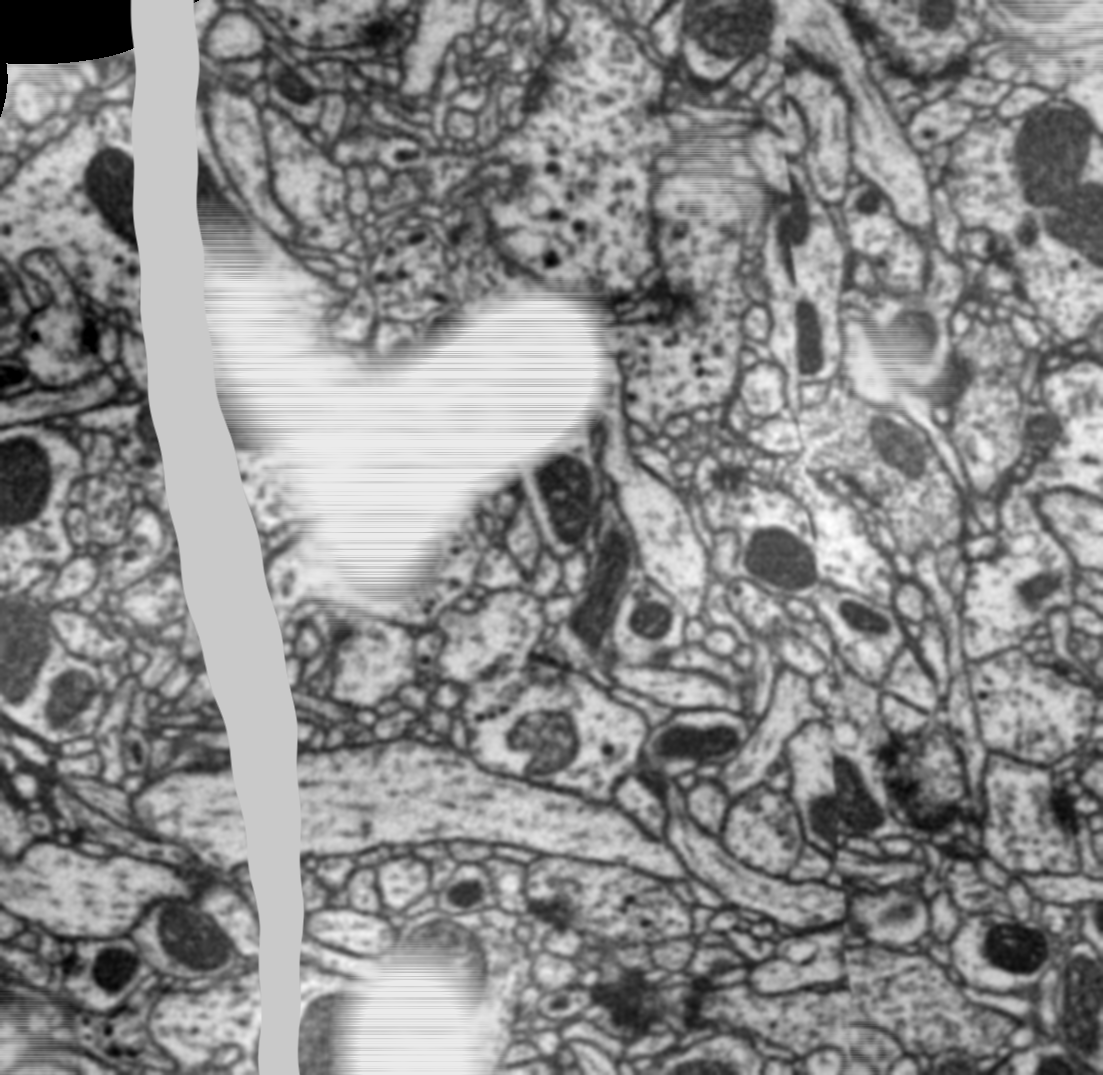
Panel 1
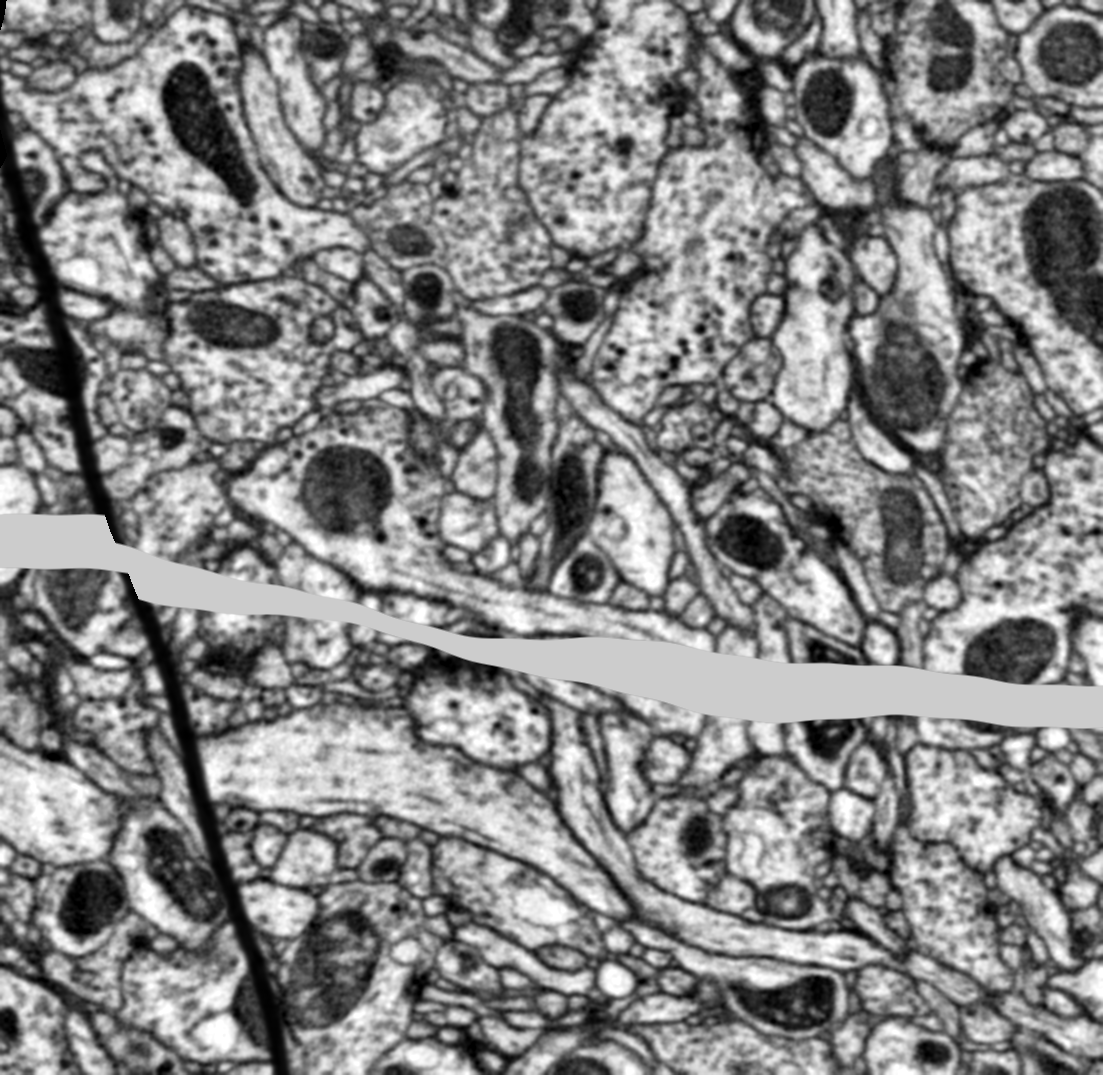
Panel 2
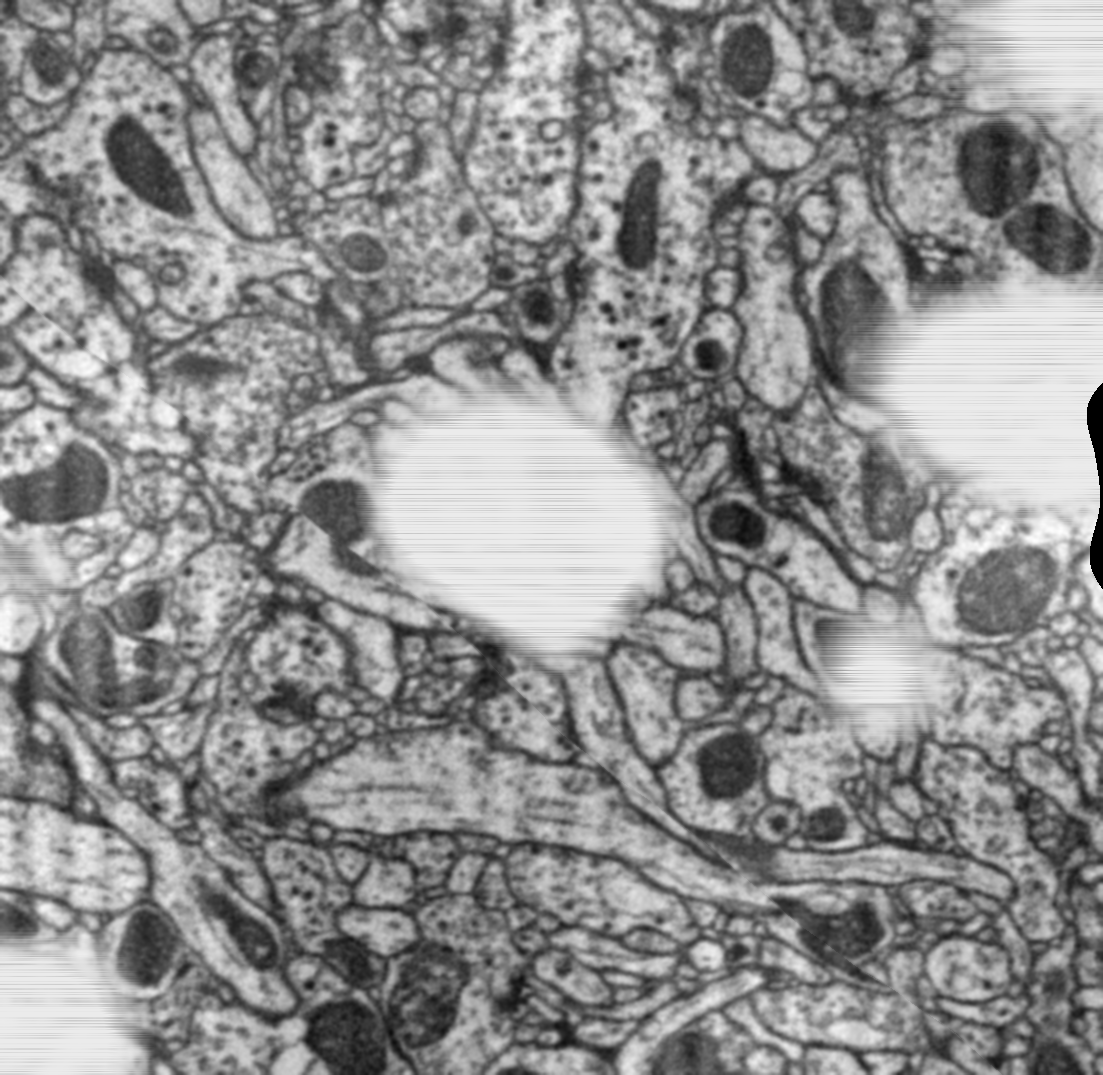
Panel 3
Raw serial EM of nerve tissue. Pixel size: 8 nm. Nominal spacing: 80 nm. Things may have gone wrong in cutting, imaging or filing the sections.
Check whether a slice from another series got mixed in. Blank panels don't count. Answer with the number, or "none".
none

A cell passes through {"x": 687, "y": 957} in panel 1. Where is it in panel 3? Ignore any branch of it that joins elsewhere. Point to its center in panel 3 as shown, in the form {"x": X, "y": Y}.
{"x": 653, "y": 942}

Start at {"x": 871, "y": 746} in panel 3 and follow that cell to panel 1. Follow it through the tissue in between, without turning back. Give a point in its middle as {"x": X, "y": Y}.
{"x": 904, "y": 720}

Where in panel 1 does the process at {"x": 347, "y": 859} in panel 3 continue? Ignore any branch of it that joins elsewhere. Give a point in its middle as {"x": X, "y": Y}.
{"x": 361, "y": 889}

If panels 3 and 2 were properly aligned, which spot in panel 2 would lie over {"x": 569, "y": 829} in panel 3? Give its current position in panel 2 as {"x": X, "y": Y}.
{"x": 496, "y": 828}

